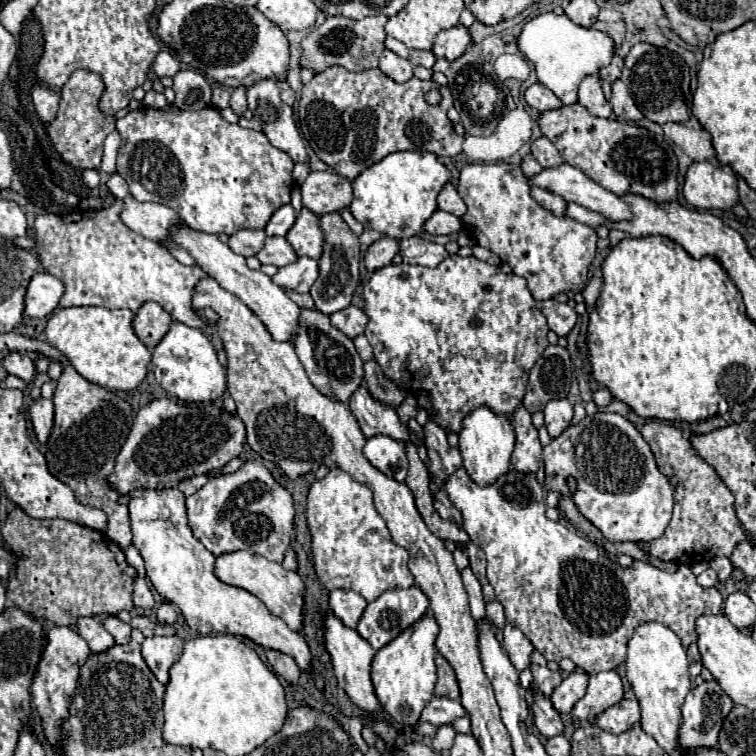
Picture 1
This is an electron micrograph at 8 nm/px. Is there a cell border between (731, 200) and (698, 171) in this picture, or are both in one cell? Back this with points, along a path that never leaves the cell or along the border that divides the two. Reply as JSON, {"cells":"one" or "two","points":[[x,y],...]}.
{"cells":"one","points":[[717,189],[710,183]]}

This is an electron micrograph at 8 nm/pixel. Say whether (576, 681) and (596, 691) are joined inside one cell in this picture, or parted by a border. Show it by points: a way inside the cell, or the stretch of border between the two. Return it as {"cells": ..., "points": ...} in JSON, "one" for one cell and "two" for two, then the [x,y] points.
{"cells":"two","points":[[570,714],[571,710],[573,709],[573,706],[575,706],[575,704],[586,694],[590,675]]}

